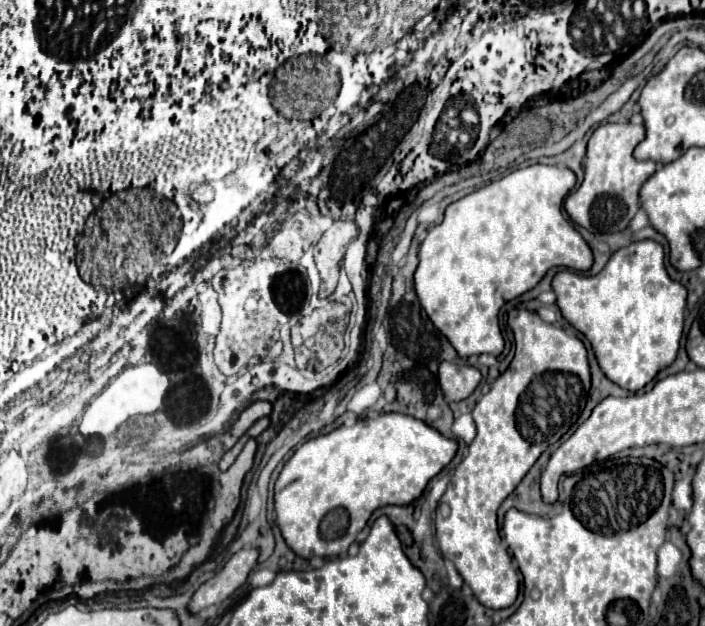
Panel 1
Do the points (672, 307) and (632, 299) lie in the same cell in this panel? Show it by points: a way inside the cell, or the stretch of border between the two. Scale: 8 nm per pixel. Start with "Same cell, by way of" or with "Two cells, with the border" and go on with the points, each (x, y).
Same cell, by way of (652, 303)

